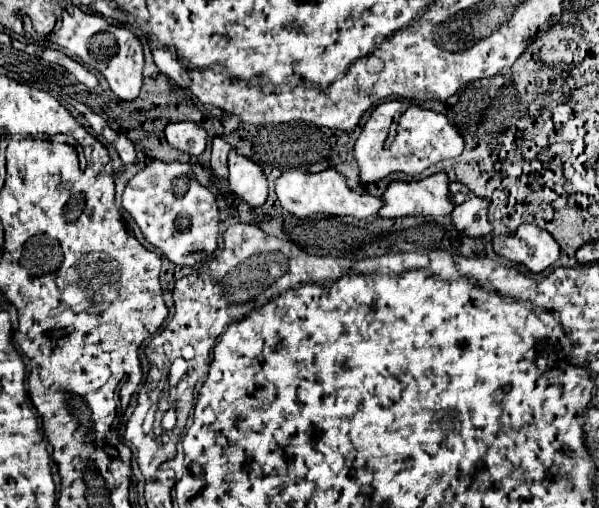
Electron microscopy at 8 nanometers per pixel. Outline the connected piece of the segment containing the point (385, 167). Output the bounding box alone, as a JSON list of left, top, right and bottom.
[355,102,463,184]

